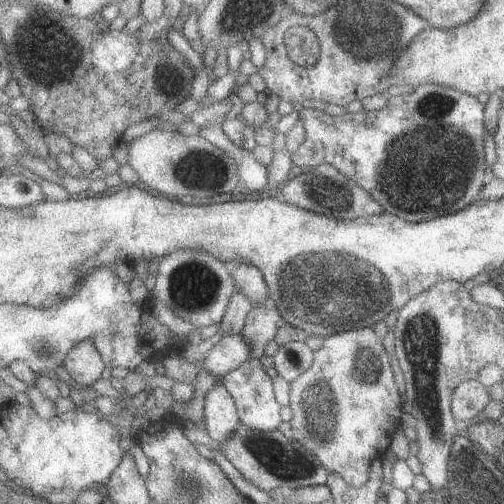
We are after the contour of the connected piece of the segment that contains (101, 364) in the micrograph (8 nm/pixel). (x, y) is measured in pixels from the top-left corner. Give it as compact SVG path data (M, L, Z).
M91 339L80 342L68 354L64 367L71 377L81 386L90 387L105 372L105 359Z

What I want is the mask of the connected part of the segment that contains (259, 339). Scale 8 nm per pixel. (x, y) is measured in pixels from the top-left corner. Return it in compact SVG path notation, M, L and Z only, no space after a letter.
M254 305L251 309L242 333L252 348L253 358L262 359L265 356L267 344L278 335L280 327L277 320L281 318L282 314L273 305Z

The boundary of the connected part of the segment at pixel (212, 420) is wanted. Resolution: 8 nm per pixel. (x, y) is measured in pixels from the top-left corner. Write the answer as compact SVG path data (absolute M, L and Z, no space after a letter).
M222 383L206 394L204 414L206 431L219 445L227 442L241 425L236 400Z

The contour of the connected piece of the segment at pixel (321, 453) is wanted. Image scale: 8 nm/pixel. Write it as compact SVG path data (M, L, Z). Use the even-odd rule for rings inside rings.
M365 327L322 338L321 347L314 354L313 366L290 384L291 438L314 452L331 474L341 475L354 487L367 484L374 459L388 452L397 428L402 425L403 398L391 370L391 356L381 342L383 338L377 337L373 327Z

